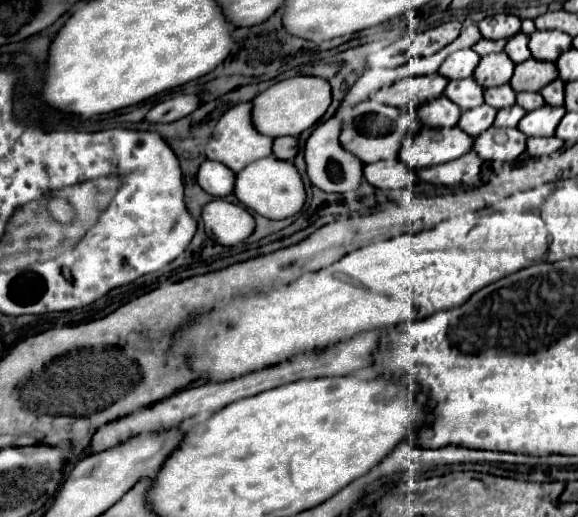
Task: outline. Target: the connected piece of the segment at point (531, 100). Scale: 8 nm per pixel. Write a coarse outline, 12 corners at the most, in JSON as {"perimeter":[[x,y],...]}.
{"perimeter":[[518,93],[516,103],[524,111],[544,105],[540,93]]}

